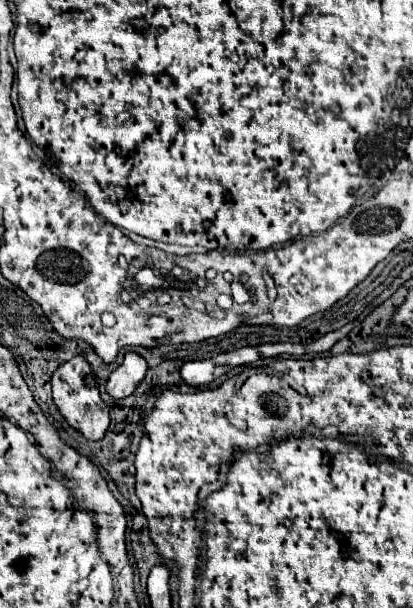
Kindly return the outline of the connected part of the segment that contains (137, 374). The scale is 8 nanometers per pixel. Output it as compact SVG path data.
M127 352L125 360L111 372L107 380L107 394L113 400L131 396L137 384L145 378L145 372L147 372L147 362L139 354Z

